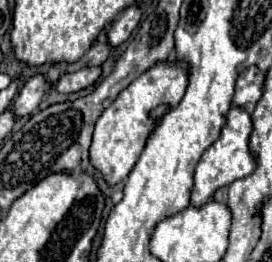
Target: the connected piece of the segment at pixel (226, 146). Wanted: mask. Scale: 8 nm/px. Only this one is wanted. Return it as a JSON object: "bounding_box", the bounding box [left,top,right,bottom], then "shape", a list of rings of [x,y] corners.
{"bounding_box":[191,105,255,205],"shape":[[[233,105],[227,113],[227,125],[221,129],[219,139],[205,149],[205,153],[201,155],[197,167],[195,167],[195,185],[191,191],[191,203],[193,205],[203,205],[205,201],[213,199],[215,189],[225,187],[229,183],[233,183],[235,179],[247,177],[255,171],[255,155],[249,149],[249,135],[253,131],[253,123],[251,123],[251,115],[243,109]]]}

